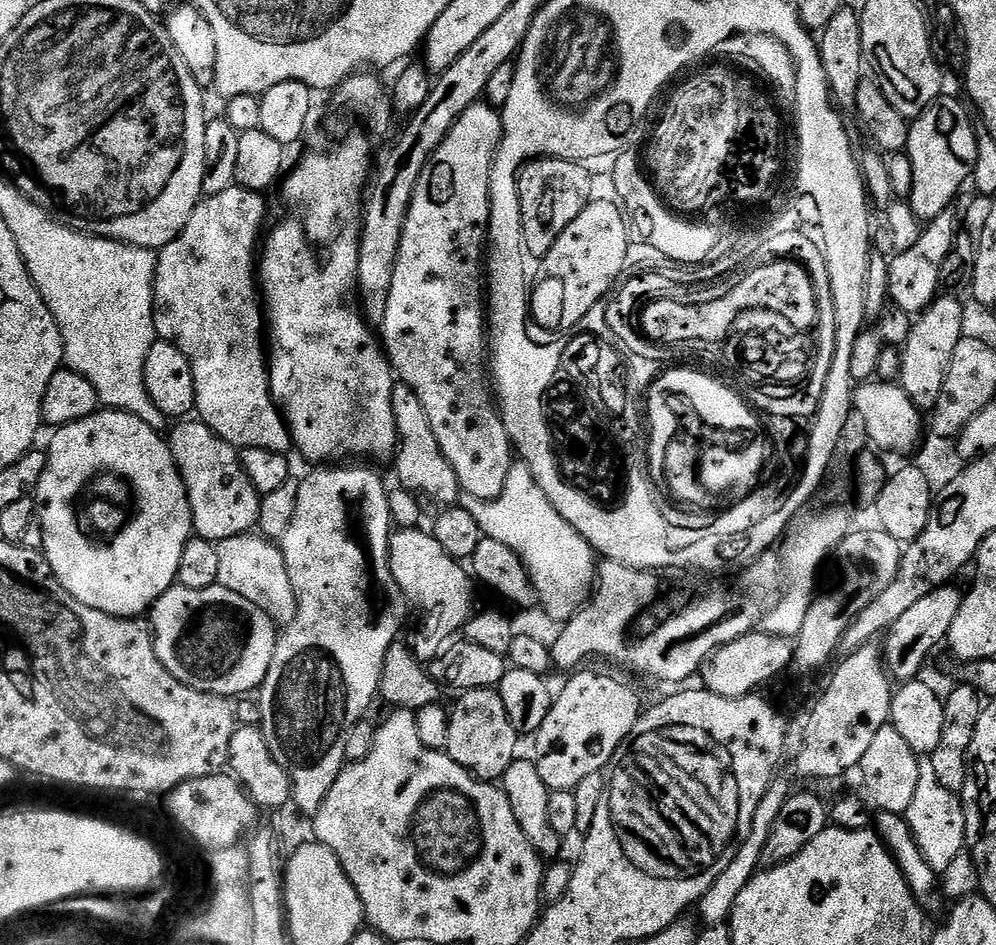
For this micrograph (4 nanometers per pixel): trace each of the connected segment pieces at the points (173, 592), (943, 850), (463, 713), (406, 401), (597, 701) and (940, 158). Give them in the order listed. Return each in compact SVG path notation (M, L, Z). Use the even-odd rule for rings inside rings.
M173 586L166 594L159 596L150 609L150 631L154 637L152 645L158 654L158 662L162 662L164 669L179 684L185 684L199 692L213 692L216 696L229 698L255 693L270 670L278 639L278 625L260 608L251 609L252 617L248 617L243 610L245 611L241 601L225 588L217 586L206 590L190 590Z
M931 756L920 757L917 793L914 794L904 817L927 864L936 873L943 874L958 853L965 849L965 814L963 801L938 782Z
M479 688L469 692L461 692L455 697L456 705L451 705L448 713L448 747L446 749L448 757L458 766L462 766L472 776L480 780L496 782L503 777L504 769L517 759L516 739L518 733L515 726L510 722L506 714L506 706L502 706L502 698L496 688Z
M395 383L392 408L398 434L394 461L396 460L396 476L401 480L399 483L413 493L429 496L430 499L444 504L440 506L453 505L457 501L456 495L461 495L462 489L448 459L440 452L433 431L430 430L428 416L420 408L417 395L405 384Z
M577 671L564 684L564 689L552 701L552 708L546 714L546 722L534 734L536 756L534 763L542 782L553 792L570 792L575 790L582 778L590 778L595 772L603 773L611 765L612 755L618 746L630 735L632 728L642 715L640 700L628 684L615 680L612 676L603 676L600 672Z
M948 94L929 104L911 121L906 157L912 163L912 197L910 203L921 222L929 222L954 204L960 187L969 183L972 167L978 158L977 129L972 128L968 112Z

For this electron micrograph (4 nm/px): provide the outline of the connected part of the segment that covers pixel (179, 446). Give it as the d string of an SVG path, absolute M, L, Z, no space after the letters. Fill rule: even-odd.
M188 418L177 424L180 425L170 435L170 447L176 469L184 479L193 503L192 526L195 535L203 540L219 542L251 533L257 527L261 497L241 468L237 449L214 434L214 430L199 419Z

